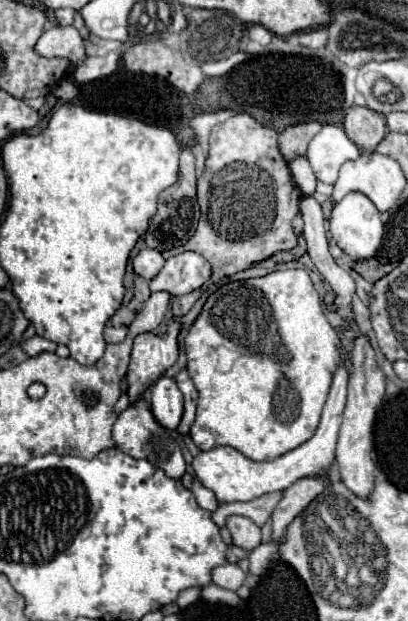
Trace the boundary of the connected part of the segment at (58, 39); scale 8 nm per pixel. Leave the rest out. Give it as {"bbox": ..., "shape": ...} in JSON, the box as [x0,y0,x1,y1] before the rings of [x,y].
{"bbox":[34,27,86,65],"shape":[[[50,27],[40,35],[34,45],[34,51],[42,57],[64,57],[74,65],[86,59],[84,39],[76,31],[76,27]]]}

